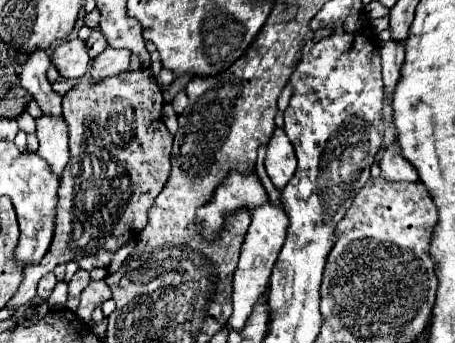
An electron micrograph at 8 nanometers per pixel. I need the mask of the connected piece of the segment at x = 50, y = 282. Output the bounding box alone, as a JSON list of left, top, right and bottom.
[38,273,56,299]

